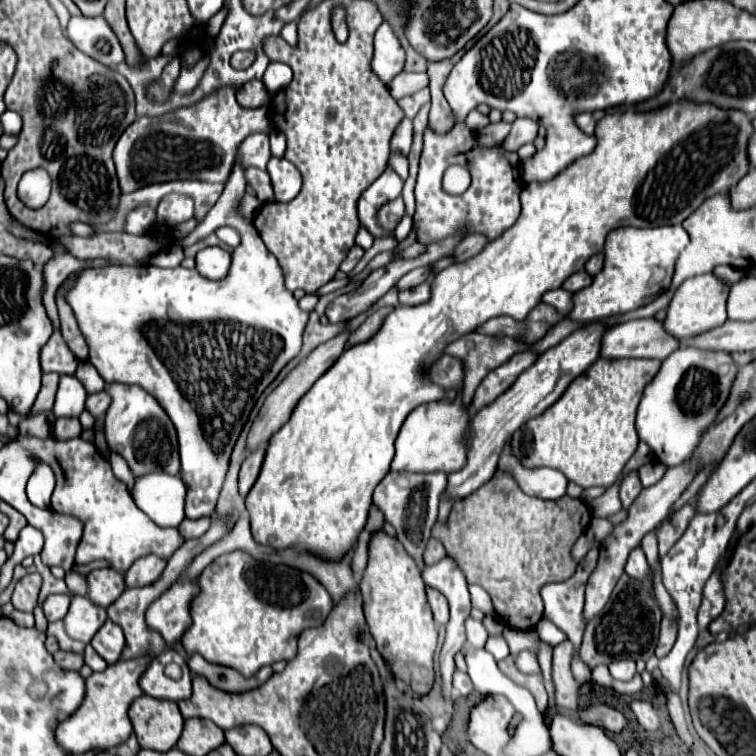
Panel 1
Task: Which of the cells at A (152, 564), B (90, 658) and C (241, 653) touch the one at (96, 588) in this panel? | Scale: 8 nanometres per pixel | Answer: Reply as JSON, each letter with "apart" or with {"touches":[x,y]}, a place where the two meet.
{"A":{"touches":[124,582]},"B":"apart","C":"apart"}

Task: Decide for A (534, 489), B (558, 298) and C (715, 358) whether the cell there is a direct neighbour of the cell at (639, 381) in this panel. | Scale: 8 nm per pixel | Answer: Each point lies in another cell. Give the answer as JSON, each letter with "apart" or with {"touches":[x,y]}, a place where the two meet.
{"A":{"touches":[535,466]},"B":"apart","C":{"touches":[641,398]}}

